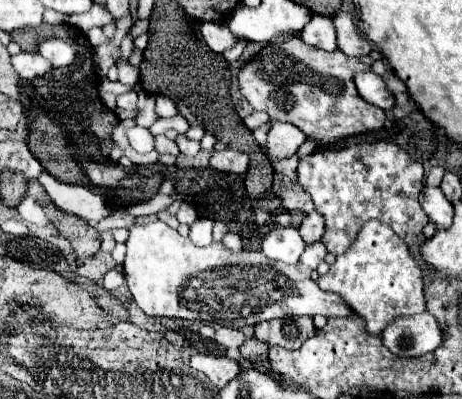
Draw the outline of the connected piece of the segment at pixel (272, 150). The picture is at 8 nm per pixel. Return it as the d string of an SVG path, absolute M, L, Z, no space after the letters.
M271 123L271 131L267 137L267 155L273 159L285 159L297 153L297 149L305 143L307 135L289 123Z

